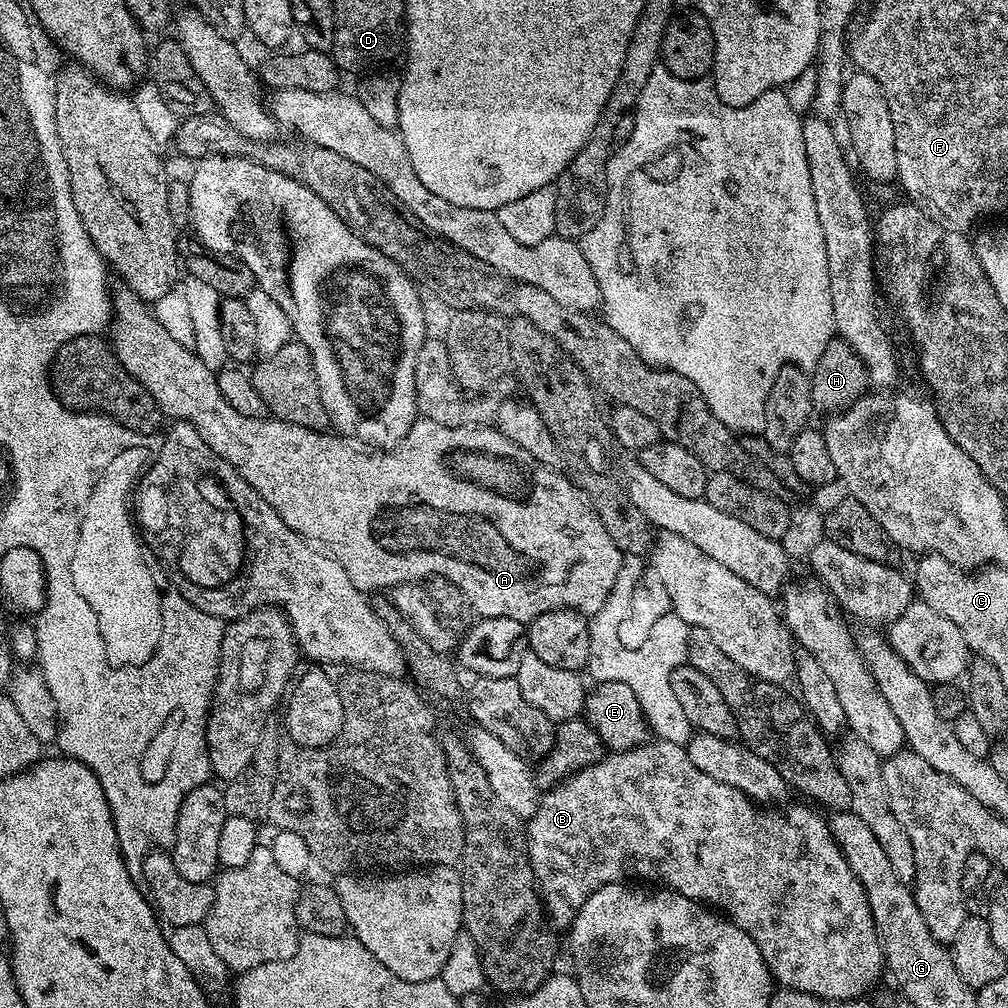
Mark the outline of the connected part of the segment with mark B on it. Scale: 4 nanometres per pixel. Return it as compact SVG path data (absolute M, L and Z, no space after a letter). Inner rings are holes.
M652 738L638 748L621 752L609 751L598 762L568 776L563 784L547 789L541 795L540 803L536 805L536 813L526 820L528 861L536 879L536 889L544 902L544 911L557 929L571 929L578 910L586 906L586 898L590 898L590 894L594 894L602 886L621 882L651 882L656 886L673 888L686 898L698 900L705 906L719 910L742 930L746 930L746 934L754 938L754 946L758 946L768 971L772 973L773 981L779 987L793 988L823 1000L855 1000L865 995L864 991L879 978L880 971L885 971L884 948L880 944L880 935L870 914L870 904L866 892L862 890L862 882L856 877L854 870L850 870L839 844L828 829L828 820L820 817L821 813L815 807L812 808L792 808L788 816L783 816L776 812L780 810L757 806L738 790L734 790L734 786L726 786L726 782L718 782L718 778L702 774L702 770L698 770L698 766L690 762L690 754L685 745Z

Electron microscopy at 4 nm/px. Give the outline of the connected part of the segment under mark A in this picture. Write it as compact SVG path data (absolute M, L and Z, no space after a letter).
M121 290L120 293L112 296L112 310L114 319L110 324L110 333L112 332L110 347L115 352L118 362L122 362L124 369L152 395L154 402L158 402L165 417L173 421L184 420L190 426L194 426L194 430L202 434L206 446L210 446L210 450L214 450L218 458L230 462L230 466L238 469L242 478L246 478L246 482L250 482L250 486L254 486L254 490L258 490L258 494L262 494L262 498L266 498L266 502L274 506L274 510L280 515L282 522L290 526L290 530L294 530L299 536L303 536L305 540L333 556L342 566L342 570L346 570L346 578L350 578L350 582L354 582L354 586L360 592L376 594L399 584L427 581L429 576L445 576L447 580L454 582L454 586L462 590L462 594L466 594L471 611L477 617L514 618L527 622L538 618L538 614L546 614L550 610L559 608L573 608L574 611L582 612L591 618L610 597L611 590L618 585L621 579L620 567L626 561L625 557L614 542L614 538L606 534L606 526L602 526L598 514L588 505L587 498L570 483L563 471L542 466L538 458L526 454L522 446L514 446L514 442L510 442L510 438L497 432L495 427L451 428L438 426L438 422L418 418L410 426L406 438L402 438L402 442L396 447L387 450L369 450L361 440L333 434L328 430L323 432L310 430L306 426L294 426L290 422L275 418L246 418L246 414L238 414L238 410L234 410L234 406L230 406L230 402L222 398L222 390L218 390L216 373L202 366L193 349L182 346L178 338L168 333L166 326L158 322L155 311L145 301L139 300L133 292Z

